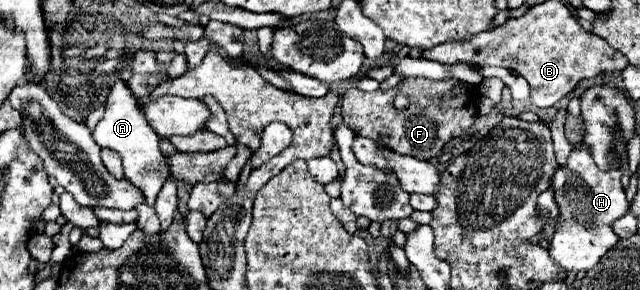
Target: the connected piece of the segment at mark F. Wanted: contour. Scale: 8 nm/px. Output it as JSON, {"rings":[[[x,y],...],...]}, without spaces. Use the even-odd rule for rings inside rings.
{"rings":[[[406,77],[400,81],[396,89],[390,91],[372,91],[362,93],[360,89],[348,89],[342,95],[342,117],[348,127],[360,135],[370,139],[386,137],[386,147],[394,149],[400,155],[410,155],[416,159],[432,159],[440,153],[444,143],[460,137],[472,123],[478,113],[478,91],[468,91],[462,95],[452,95],[452,89],[458,85],[458,79],[440,79],[432,81],[426,77]],[[404,93],[410,97],[410,105],[404,111],[394,107],[394,95]]]}

